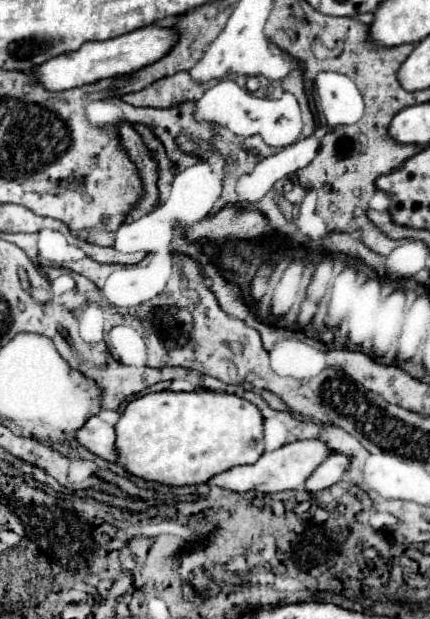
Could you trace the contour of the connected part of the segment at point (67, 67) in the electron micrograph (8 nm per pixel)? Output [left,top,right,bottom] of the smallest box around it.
[34,26,180,90]

